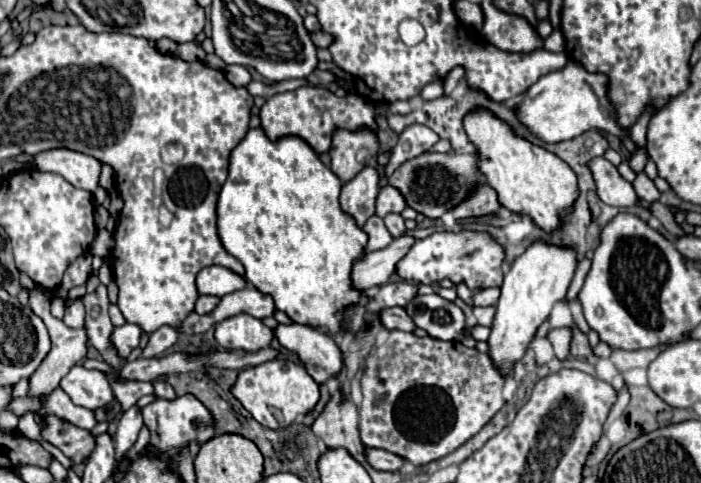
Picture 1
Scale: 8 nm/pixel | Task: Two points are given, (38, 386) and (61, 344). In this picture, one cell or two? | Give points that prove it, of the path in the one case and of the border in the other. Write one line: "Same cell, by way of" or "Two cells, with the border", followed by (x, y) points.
Same cell, by way of (52, 365)

